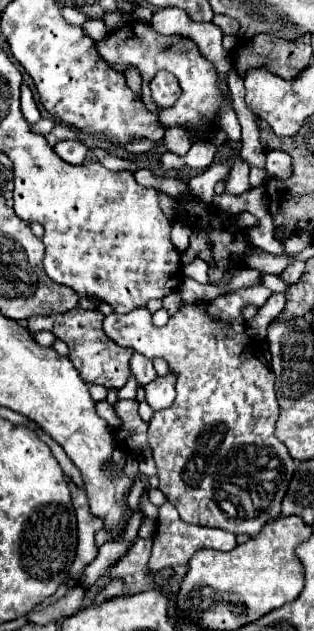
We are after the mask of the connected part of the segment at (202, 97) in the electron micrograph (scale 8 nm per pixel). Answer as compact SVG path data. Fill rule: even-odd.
M129 22L123 28L115 30L111 36L107 36L103 42L97 42L97 50L109 62L109 66L113 66L115 70L123 72L127 66L135 66L141 72L143 102L145 102L147 110L153 110L159 116L159 122L165 128L181 126L185 130L205 130L205 124L215 122L221 106L231 104L229 96L223 96L217 88L215 66L205 56L201 56L197 44L193 44L193 40L189 40L189 38L161 36L149 24L141 24L141 22L131 24ZM159 70L171 72L179 80L179 86L181 86L179 100L171 108L165 108L165 110L157 110L157 106L151 98L151 90L149 90L149 84Z

